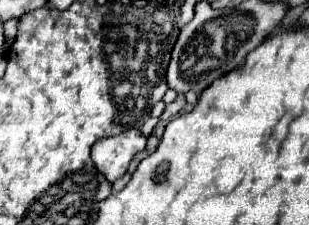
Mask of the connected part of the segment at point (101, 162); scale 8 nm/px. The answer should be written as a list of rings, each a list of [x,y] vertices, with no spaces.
[[[130,128],[118,136],[98,140],[92,148],[92,160],[110,182],[116,182],[128,170],[132,158],[144,148],[146,136],[140,130]]]

